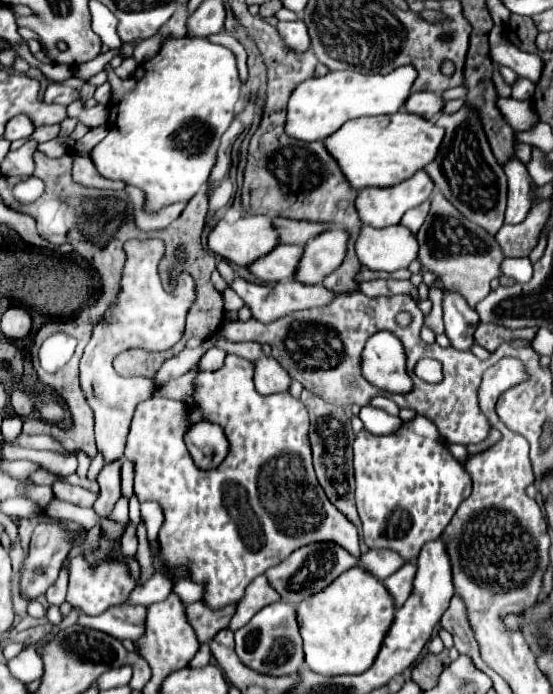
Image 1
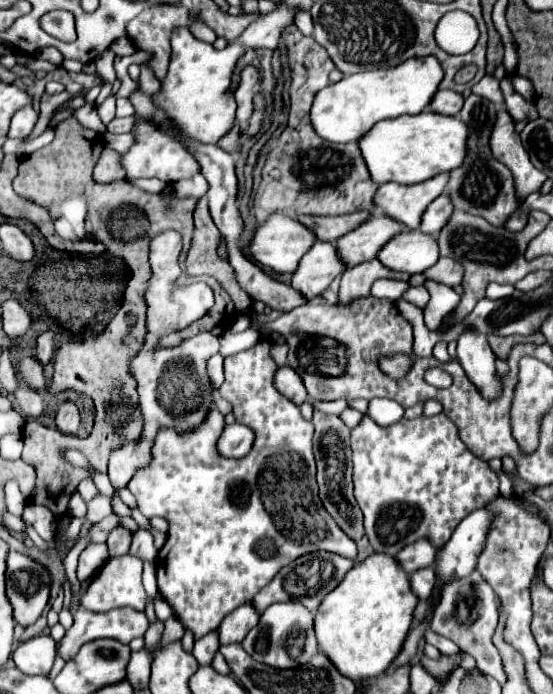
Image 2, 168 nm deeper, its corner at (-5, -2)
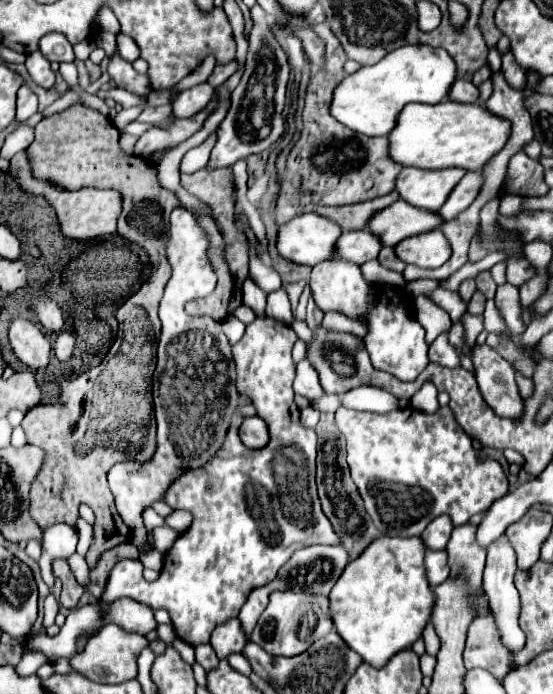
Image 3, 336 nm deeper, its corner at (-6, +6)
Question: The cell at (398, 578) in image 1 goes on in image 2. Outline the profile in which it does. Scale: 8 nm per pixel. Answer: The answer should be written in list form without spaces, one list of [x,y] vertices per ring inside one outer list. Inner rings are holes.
[[[429,566],[429,568],[421,568],[421,570],[413,572],[411,586],[419,598],[423,598],[423,600],[429,598],[433,592],[433,586],[435,586],[435,570]]]

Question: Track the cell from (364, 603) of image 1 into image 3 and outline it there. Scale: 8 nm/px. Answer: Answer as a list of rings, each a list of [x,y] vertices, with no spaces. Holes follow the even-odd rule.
[[[380,536],[344,568],[330,592],[330,612],[348,648],[360,654],[366,664],[382,668],[396,652],[420,638],[432,612],[432,598],[424,574],[422,540]]]

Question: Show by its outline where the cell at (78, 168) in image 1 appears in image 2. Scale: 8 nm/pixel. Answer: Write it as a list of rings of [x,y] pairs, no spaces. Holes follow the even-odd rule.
[[[139,178],[139,180],[131,180],[131,184],[135,184],[137,188],[145,190],[145,192],[163,192],[167,188],[167,182],[161,182],[157,178],[151,178],[151,180]]]

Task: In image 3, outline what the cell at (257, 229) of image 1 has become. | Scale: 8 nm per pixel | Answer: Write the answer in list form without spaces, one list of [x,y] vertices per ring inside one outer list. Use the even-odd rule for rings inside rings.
[[[318,214],[294,216],[278,228],[276,248],[282,258],[296,264],[316,266],[332,256],[334,242],[342,234],[340,226]]]

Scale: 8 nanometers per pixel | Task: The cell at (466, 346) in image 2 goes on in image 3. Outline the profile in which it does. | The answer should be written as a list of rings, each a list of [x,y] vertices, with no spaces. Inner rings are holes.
[[[486,344],[472,348],[472,364],[486,404],[500,416],[520,418],[522,396],[514,382],[514,368]]]

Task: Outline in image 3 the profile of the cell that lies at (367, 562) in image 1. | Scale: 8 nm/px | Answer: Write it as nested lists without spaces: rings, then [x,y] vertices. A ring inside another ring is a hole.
[[[438,516],[420,534],[420,538],[424,542],[424,548],[426,550],[444,550],[444,546],[448,544],[448,538],[452,534],[452,530],[454,530],[454,526],[452,526],[450,518],[448,516]]]

